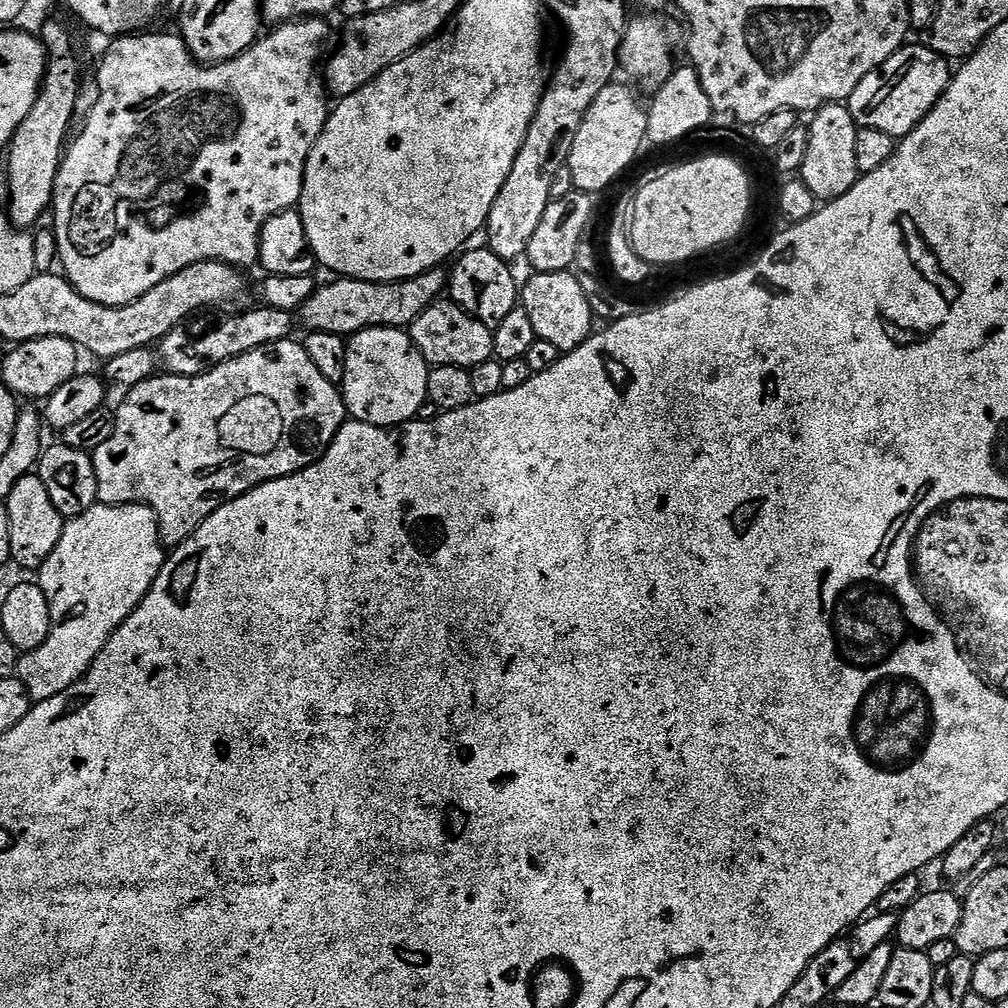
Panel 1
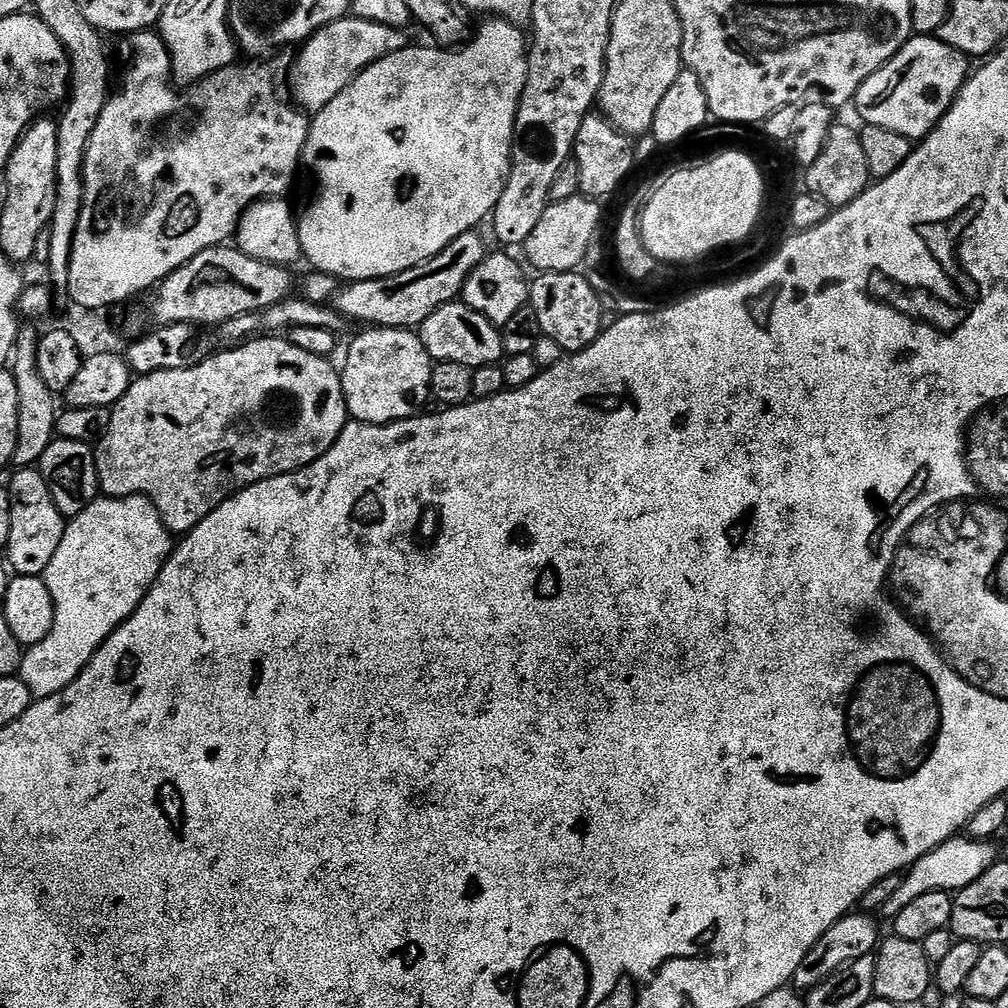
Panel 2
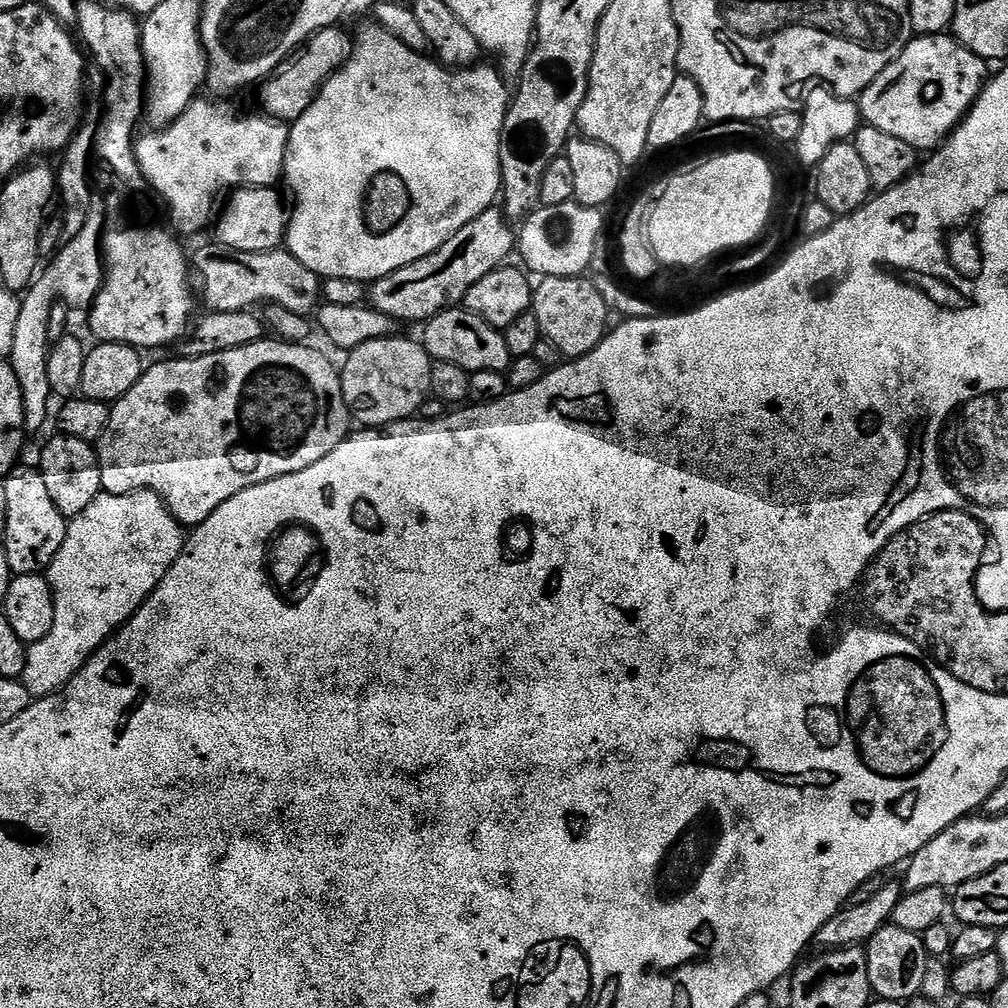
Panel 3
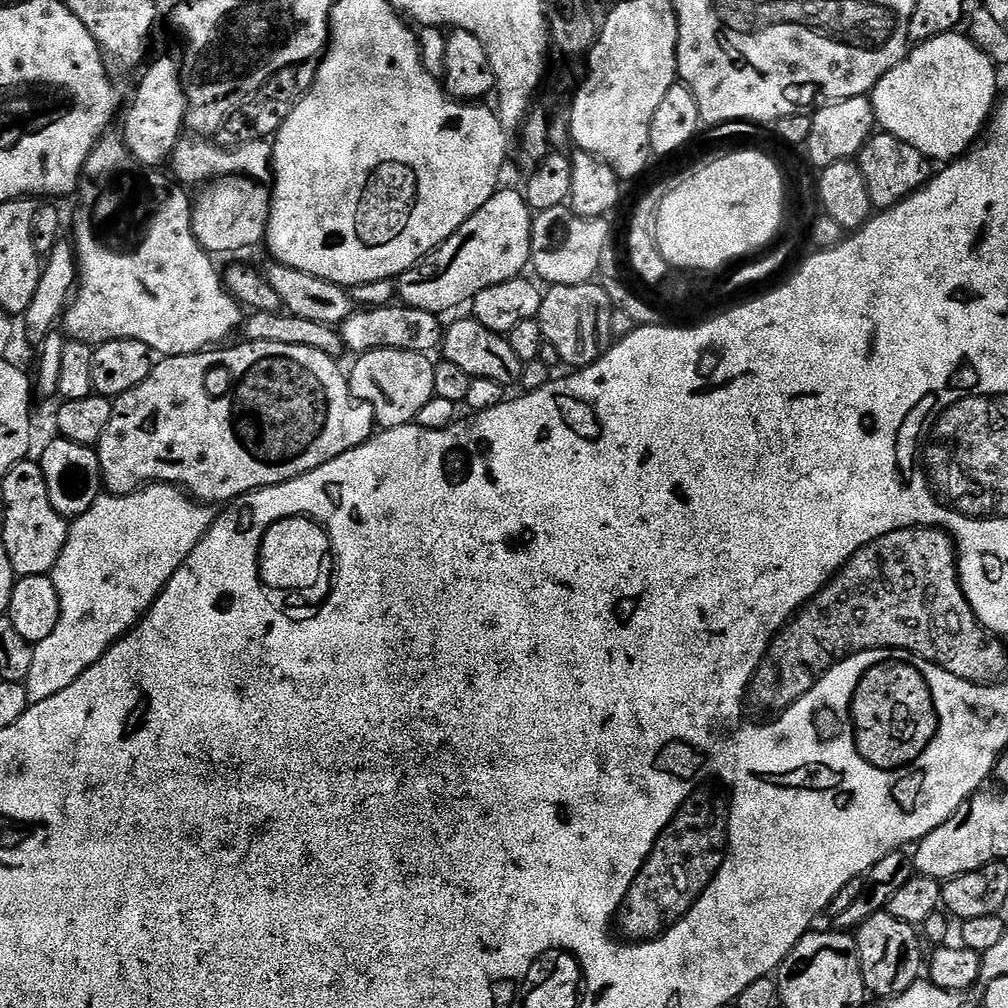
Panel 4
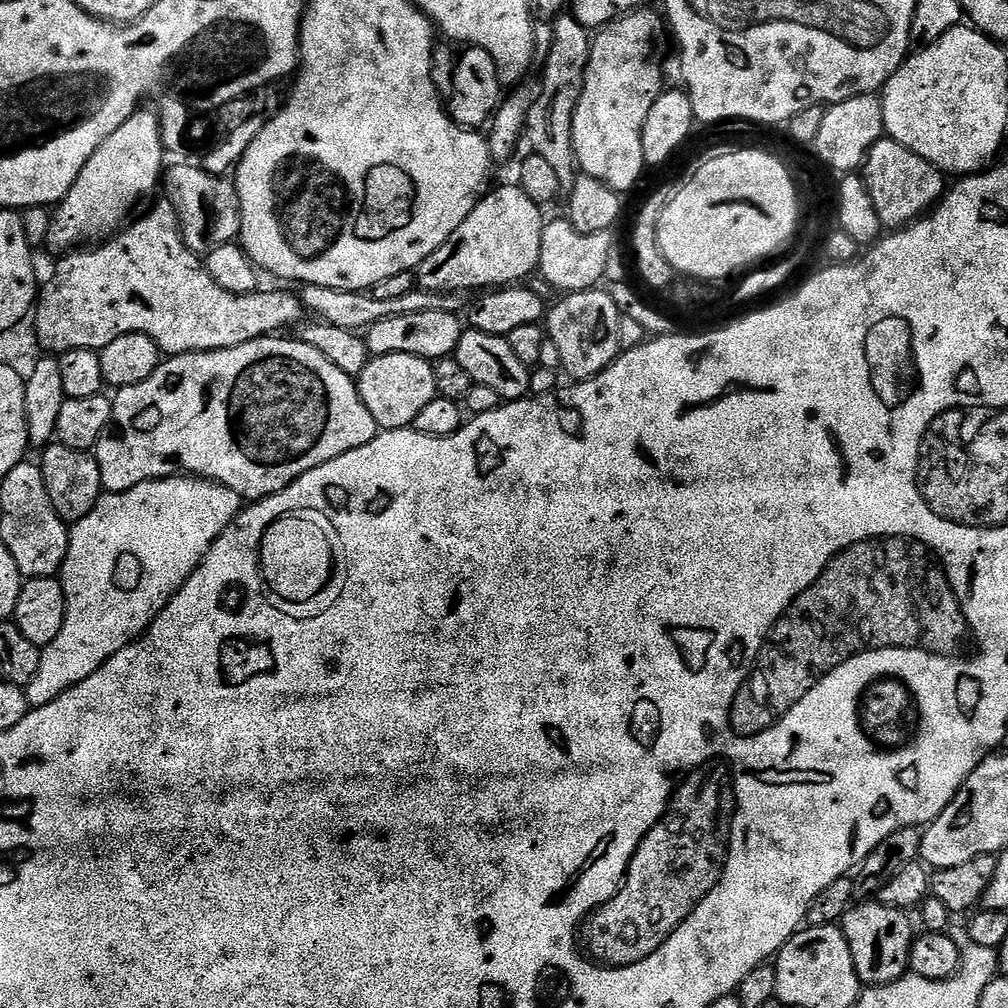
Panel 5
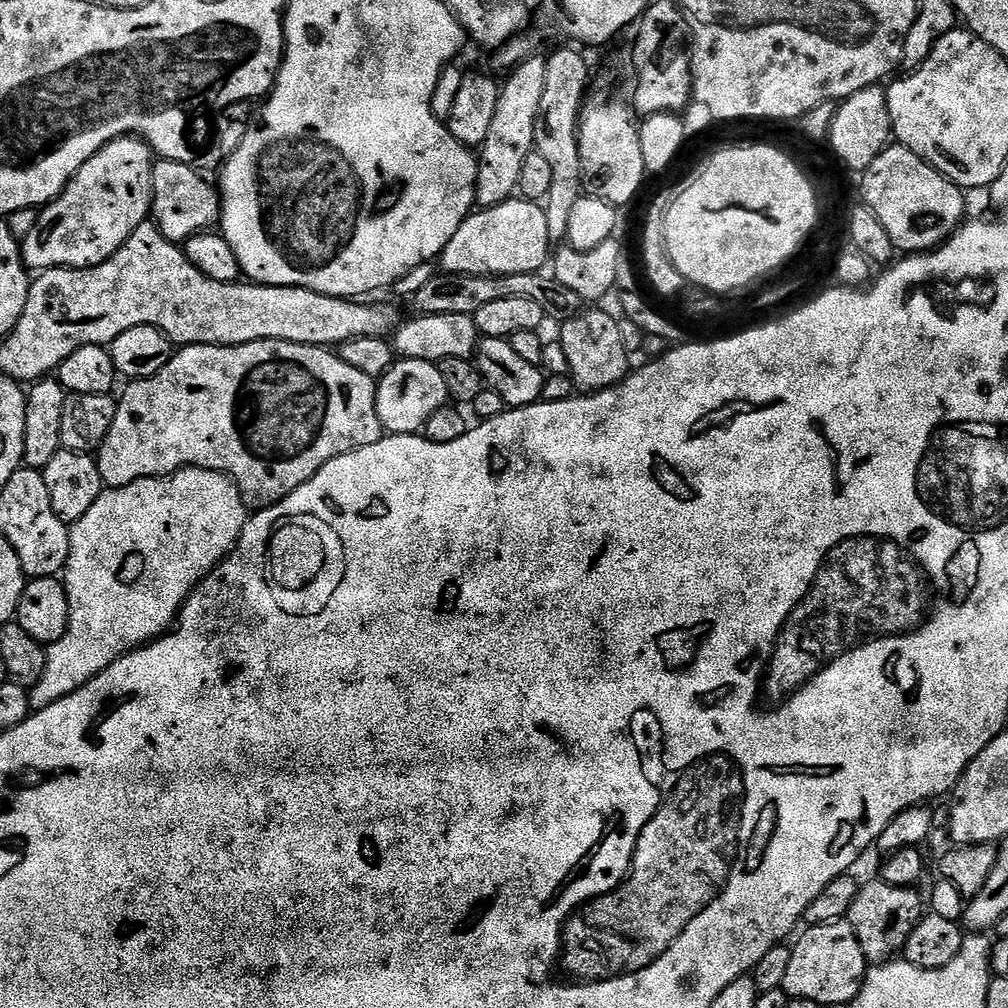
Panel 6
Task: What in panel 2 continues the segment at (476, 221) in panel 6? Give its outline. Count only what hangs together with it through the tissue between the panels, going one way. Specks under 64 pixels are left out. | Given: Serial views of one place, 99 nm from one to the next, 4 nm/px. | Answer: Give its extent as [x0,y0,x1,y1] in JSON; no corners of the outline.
[334,230,486,330]

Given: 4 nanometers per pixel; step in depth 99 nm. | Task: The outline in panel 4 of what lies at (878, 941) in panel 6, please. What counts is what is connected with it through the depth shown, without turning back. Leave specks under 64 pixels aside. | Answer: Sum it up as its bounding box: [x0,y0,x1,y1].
[854,910,926,998]

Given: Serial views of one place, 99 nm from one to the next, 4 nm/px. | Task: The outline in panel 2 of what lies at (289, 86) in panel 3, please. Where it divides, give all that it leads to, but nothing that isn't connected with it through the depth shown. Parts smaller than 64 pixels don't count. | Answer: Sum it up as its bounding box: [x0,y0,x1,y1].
[288,14,409,113]

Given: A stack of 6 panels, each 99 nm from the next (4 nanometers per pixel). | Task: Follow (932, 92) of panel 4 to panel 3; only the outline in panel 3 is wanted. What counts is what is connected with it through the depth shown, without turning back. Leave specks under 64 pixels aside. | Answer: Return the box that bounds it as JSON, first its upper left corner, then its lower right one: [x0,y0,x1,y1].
[858,34,986,150]

